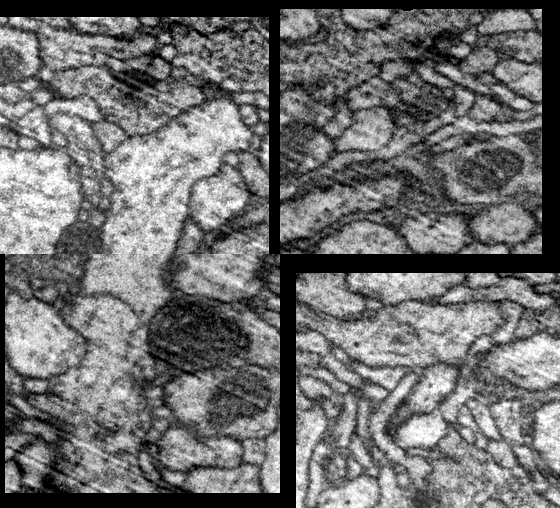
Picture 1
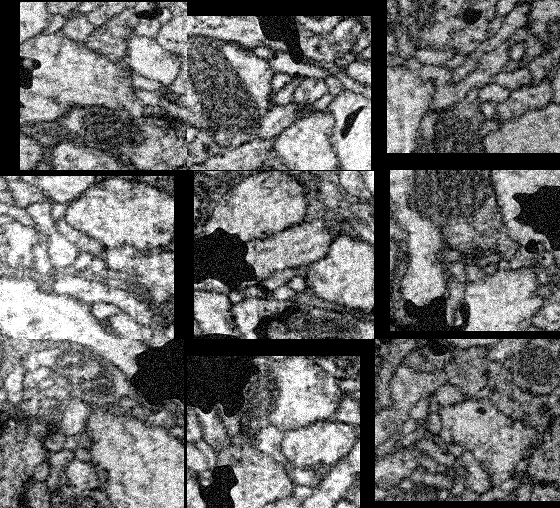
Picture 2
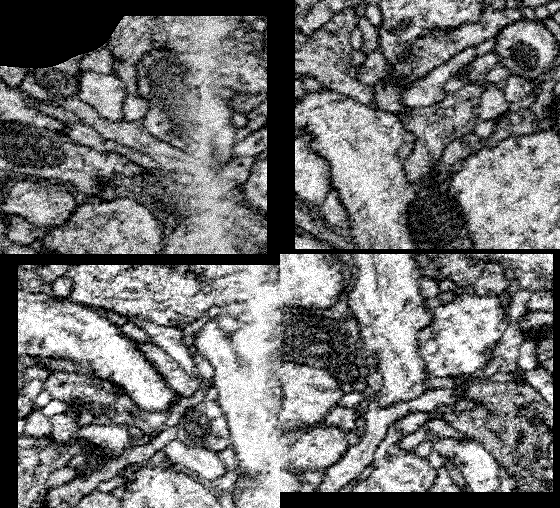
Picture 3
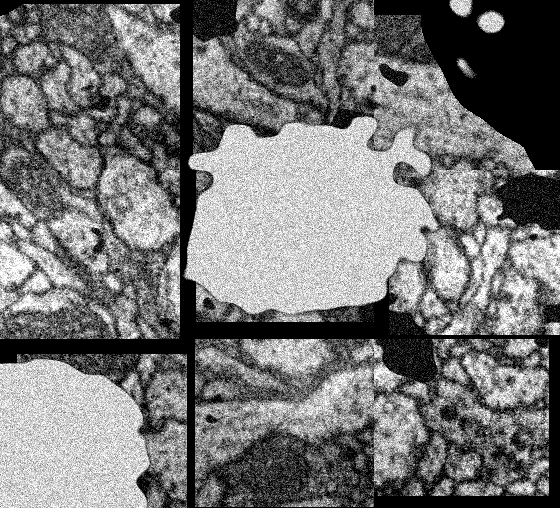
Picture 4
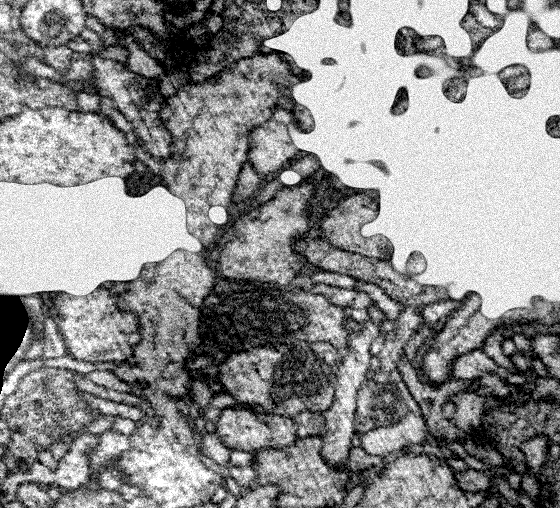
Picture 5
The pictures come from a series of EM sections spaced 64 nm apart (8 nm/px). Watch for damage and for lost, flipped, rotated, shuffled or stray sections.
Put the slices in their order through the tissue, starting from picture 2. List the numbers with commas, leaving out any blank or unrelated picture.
2, 4, 3, 5, 1

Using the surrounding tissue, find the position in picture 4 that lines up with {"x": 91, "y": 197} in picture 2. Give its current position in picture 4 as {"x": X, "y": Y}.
{"x": 105, "y": 174}

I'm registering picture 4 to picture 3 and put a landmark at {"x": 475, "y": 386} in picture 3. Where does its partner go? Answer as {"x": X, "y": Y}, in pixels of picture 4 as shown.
{"x": 446, "y": 426}

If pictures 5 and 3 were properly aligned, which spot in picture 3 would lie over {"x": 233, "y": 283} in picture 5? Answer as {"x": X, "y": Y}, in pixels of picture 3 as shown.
{"x": 326, "y": 302}

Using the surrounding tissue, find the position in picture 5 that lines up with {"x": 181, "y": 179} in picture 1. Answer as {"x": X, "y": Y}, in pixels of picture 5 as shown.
{"x": 236, "y": 128}

